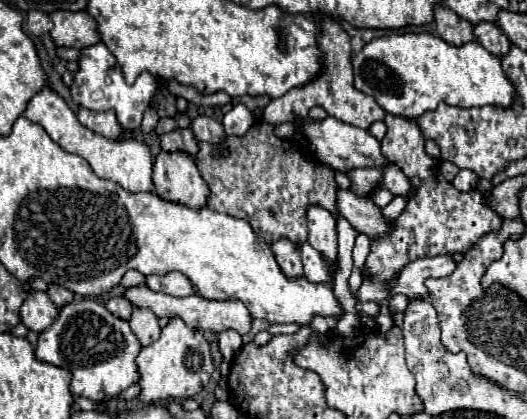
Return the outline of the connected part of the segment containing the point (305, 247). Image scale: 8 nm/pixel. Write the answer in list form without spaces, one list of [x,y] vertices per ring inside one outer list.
[[[309,242],[301,244],[301,260],[303,260],[305,278],[307,278],[309,282],[333,284],[333,278],[331,278],[331,274],[329,274],[327,260],[323,260],[323,254],[319,254]]]

